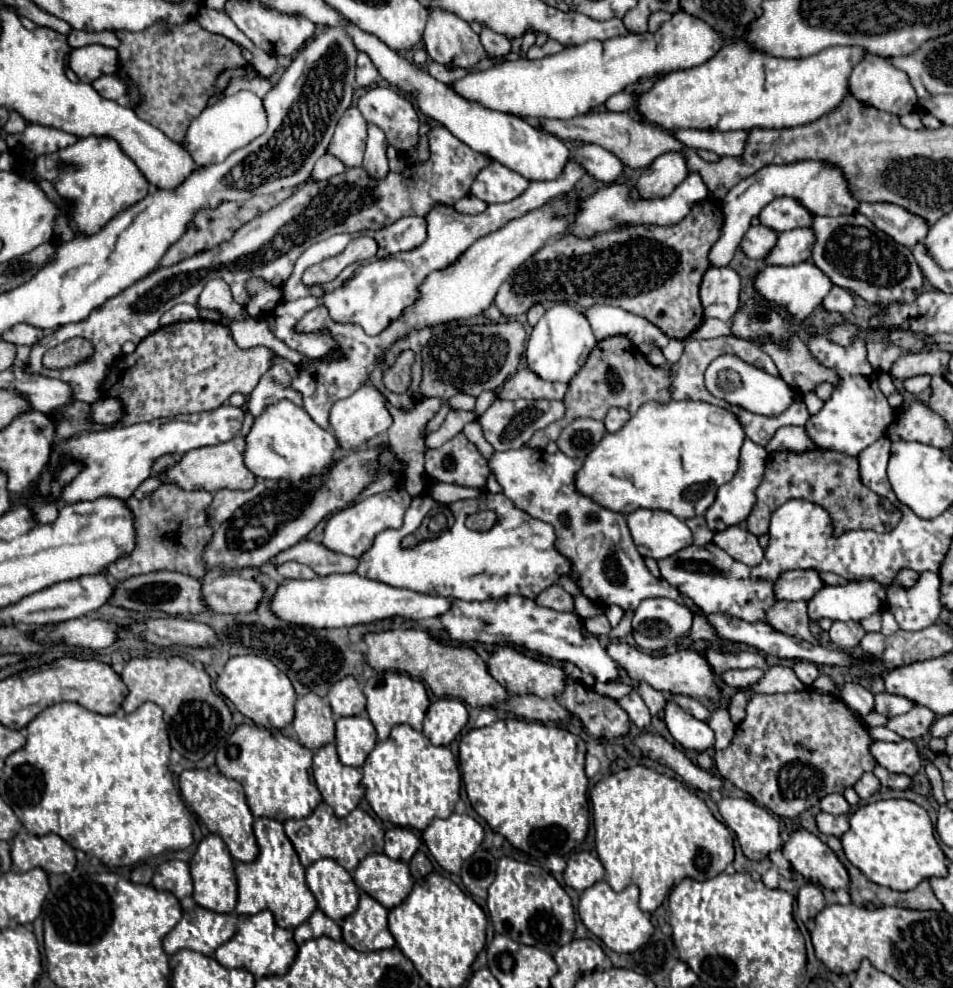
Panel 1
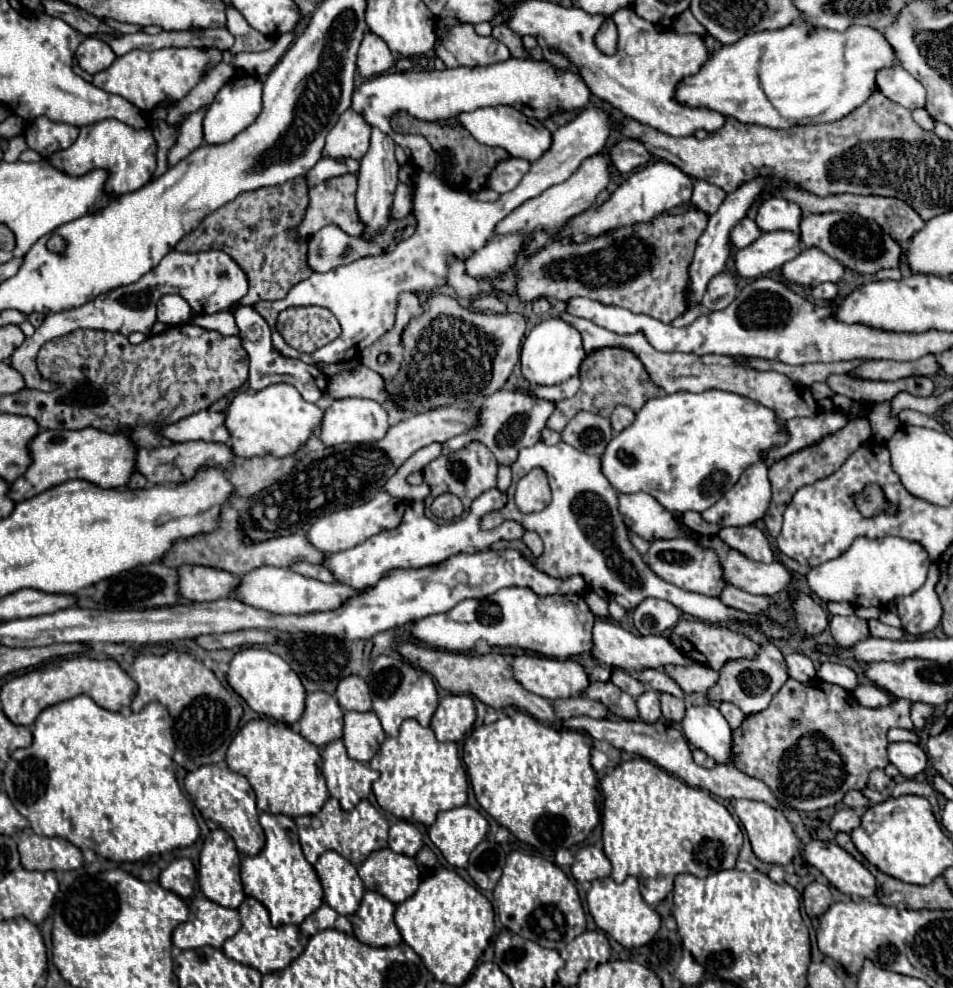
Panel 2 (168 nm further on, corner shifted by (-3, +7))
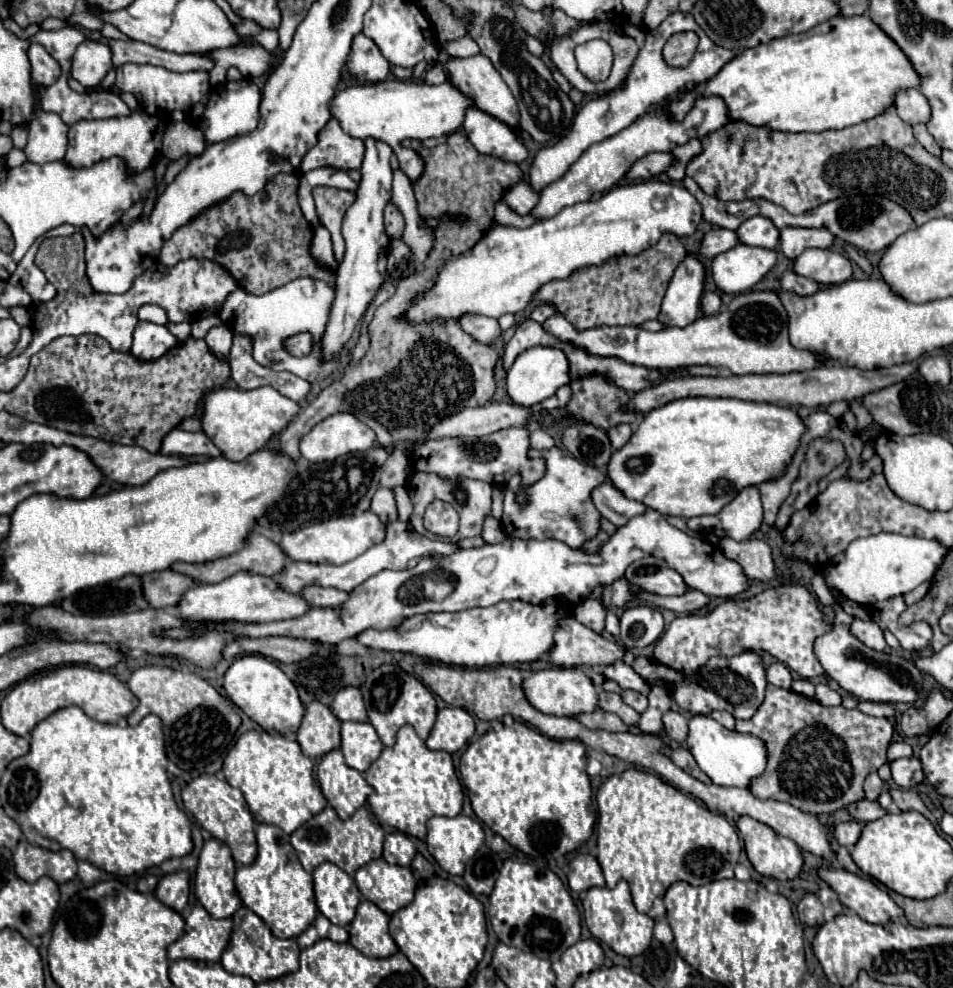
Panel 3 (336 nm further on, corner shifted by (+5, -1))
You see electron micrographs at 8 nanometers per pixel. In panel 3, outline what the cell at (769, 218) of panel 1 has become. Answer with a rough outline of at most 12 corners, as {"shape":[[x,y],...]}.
{"shape":[[750,217],[736,229],[738,241],[774,249],[780,231],[766,217]]}

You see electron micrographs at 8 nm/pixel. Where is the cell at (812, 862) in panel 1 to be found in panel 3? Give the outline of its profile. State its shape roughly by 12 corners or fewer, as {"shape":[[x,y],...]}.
{"shape":[[832,867],[820,877],[842,905],[868,923],[904,917],[892,897],[868,879]]}

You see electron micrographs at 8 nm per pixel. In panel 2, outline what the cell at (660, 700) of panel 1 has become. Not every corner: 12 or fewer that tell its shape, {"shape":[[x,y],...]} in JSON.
{"shape":[[660,693],[662,715],[680,723],[686,703],[674,695]]}

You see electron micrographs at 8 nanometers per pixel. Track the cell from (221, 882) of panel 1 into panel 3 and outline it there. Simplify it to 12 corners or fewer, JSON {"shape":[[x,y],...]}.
{"shape":[[204,843],[194,893],[212,917],[242,907],[228,845]]}

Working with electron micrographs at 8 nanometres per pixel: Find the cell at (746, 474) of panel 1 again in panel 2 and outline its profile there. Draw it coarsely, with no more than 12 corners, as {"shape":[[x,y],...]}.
{"shape":[[764,457],[700,515],[720,527],[752,525],[766,513]]}

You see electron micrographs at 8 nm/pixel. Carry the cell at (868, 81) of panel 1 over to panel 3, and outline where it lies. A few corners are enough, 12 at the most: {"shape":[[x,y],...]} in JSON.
{"shape":[[918,89],[898,91],[898,117],[928,123],[930,103]]}

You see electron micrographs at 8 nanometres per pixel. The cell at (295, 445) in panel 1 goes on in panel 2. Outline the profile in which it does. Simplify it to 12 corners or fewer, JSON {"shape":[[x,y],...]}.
{"shape":[[288,383],[228,407],[238,457],[290,457],[324,413]]}

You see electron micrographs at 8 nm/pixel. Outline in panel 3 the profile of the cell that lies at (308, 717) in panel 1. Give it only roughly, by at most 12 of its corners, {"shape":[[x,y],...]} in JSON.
{"shape":[[314,701],[298,729],[302,753],[318,759],[340,747],[340,719]]}

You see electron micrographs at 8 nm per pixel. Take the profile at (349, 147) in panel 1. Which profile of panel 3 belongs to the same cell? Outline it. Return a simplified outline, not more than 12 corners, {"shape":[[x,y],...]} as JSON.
{"shape":[[336,119],[318,133],[300,171],[360,169],[364,141]]}

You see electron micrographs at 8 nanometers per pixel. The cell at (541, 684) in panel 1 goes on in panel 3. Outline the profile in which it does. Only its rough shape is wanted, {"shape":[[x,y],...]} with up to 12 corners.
{"shape":[[576,667],[524,679],[530,703],[574,717],[598,707],[594,683]]}

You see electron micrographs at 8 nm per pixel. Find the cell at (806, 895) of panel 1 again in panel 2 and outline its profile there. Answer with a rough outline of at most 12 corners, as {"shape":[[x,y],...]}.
{"shape":[[818,881],[804,889],[804,911],[820,917],[832,903],[828,885]]}

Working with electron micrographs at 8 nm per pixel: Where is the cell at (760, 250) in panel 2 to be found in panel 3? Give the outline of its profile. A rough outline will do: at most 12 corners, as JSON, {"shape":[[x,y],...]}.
{"shape":[[736,245],[712,259],[722,293],[754,287],[776,253]]}

